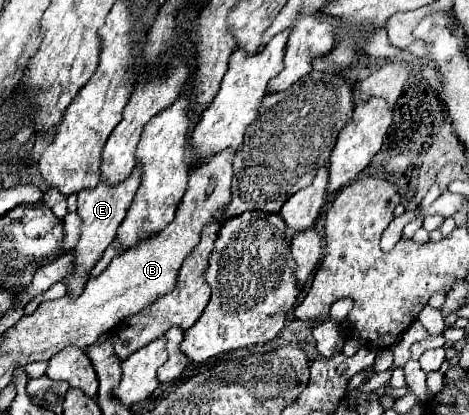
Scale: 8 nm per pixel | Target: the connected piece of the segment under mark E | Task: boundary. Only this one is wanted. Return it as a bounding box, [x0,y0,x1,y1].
[65,168,139,298]

